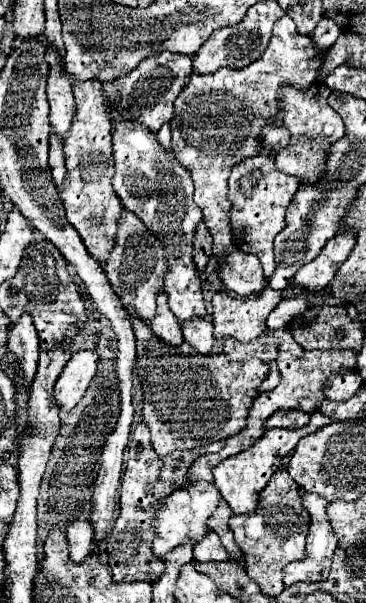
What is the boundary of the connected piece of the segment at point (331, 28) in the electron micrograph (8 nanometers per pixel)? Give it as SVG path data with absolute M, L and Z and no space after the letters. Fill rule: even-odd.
M323 17L323 19L319 21L319 25L317 25L317 29L313 31L311 41L313 41L313 45L317 45L319 49L329 49L329 47L335 43L335 39L339 37L339 33L341 33L341 27L339 27L337 23L333 23L331 19Z

